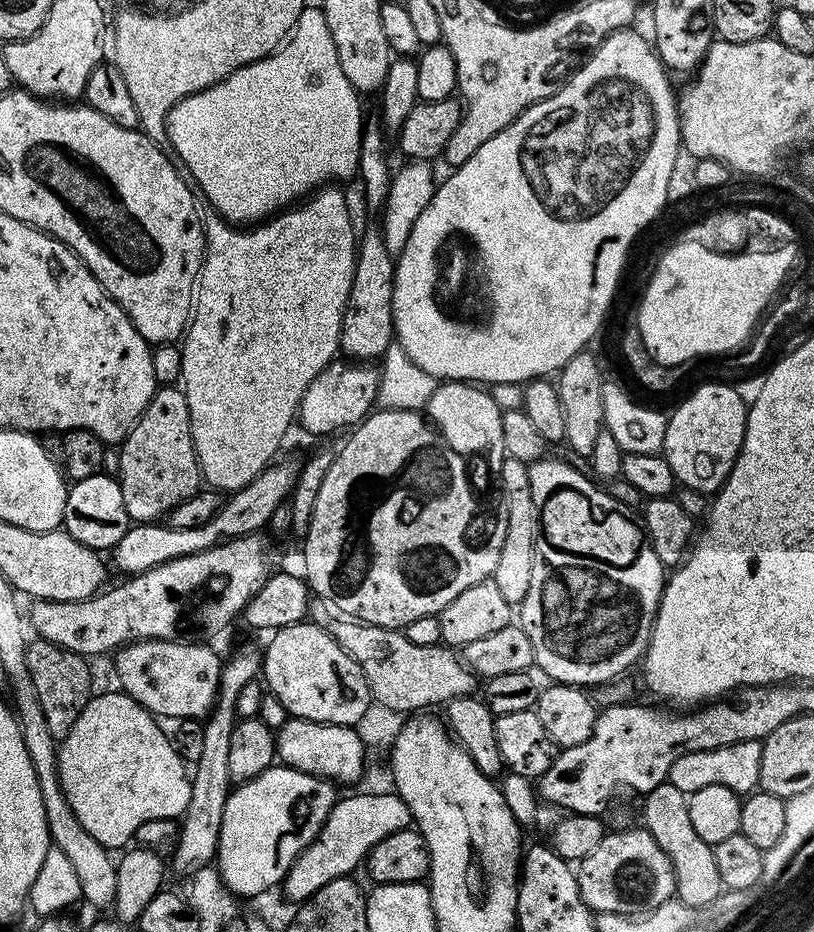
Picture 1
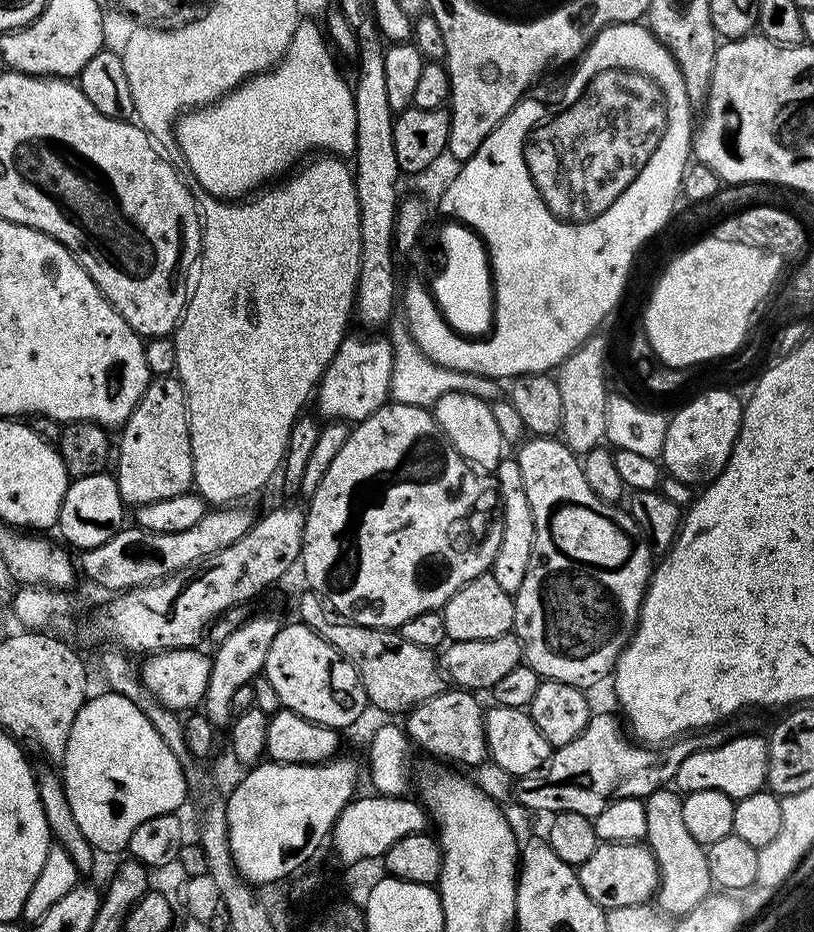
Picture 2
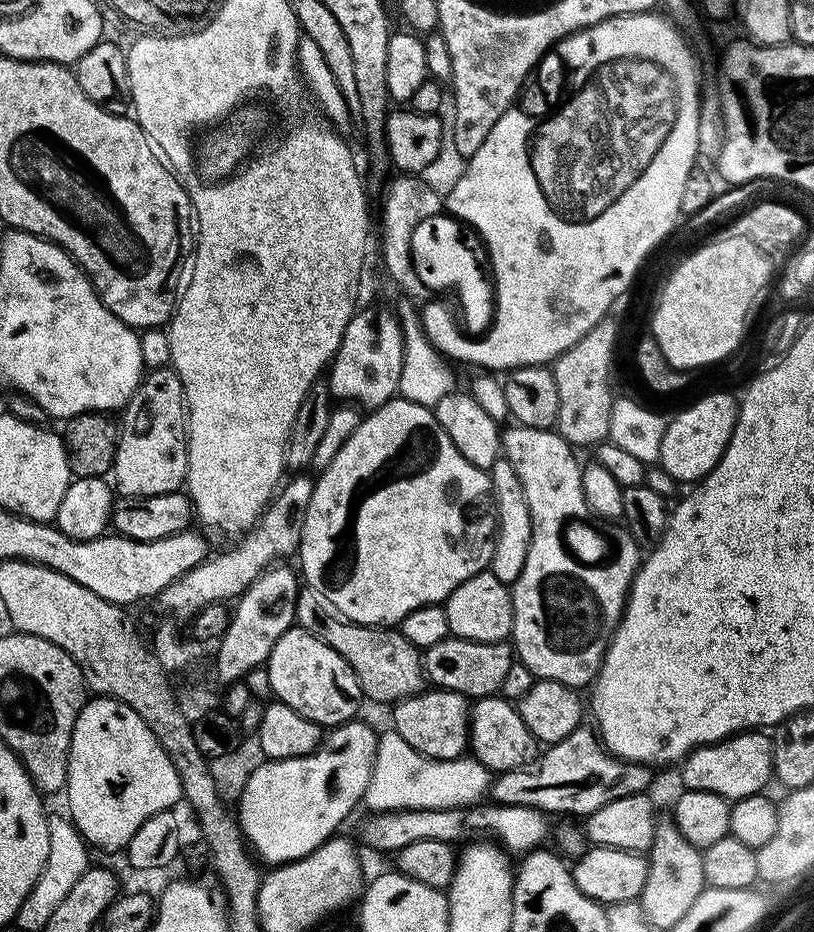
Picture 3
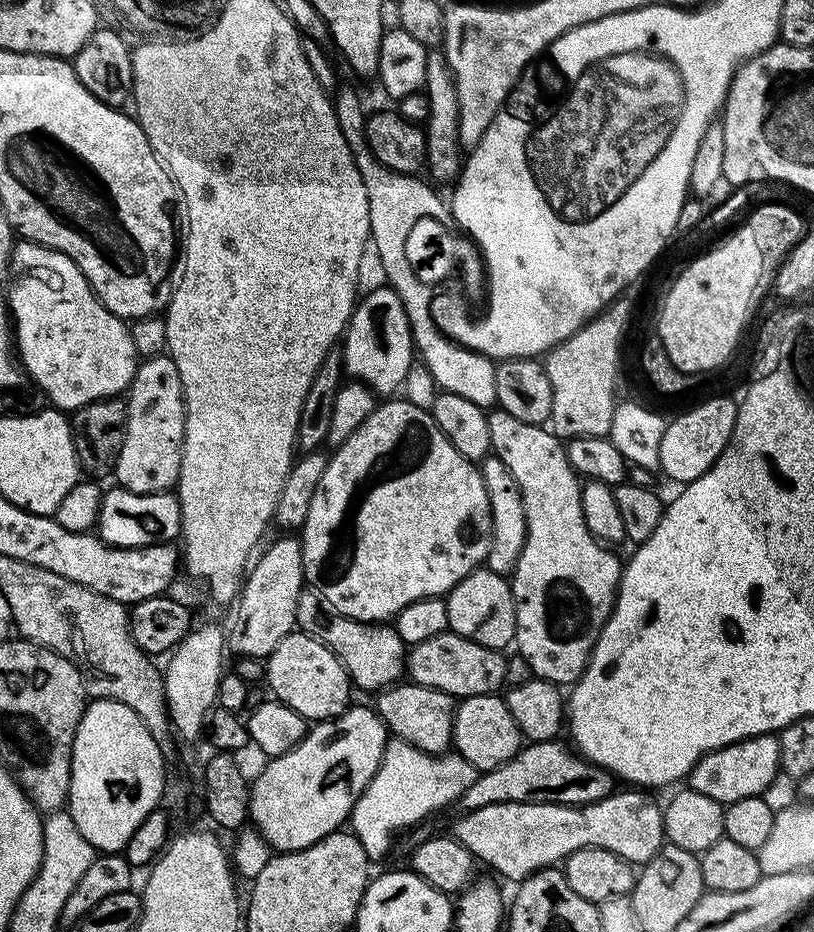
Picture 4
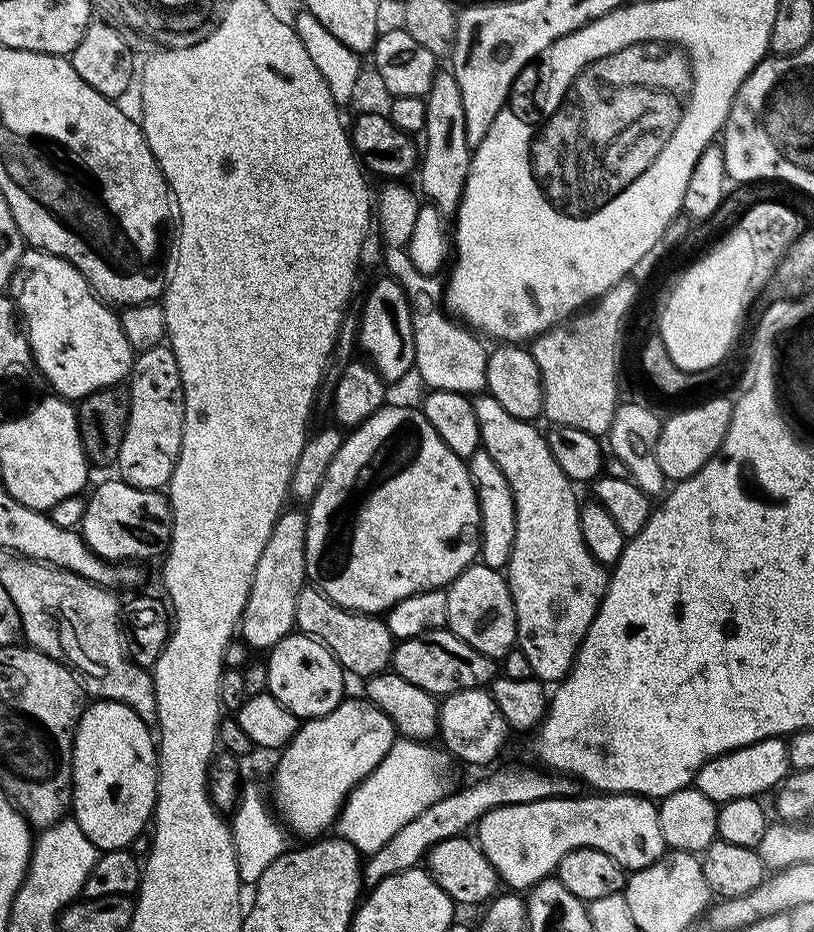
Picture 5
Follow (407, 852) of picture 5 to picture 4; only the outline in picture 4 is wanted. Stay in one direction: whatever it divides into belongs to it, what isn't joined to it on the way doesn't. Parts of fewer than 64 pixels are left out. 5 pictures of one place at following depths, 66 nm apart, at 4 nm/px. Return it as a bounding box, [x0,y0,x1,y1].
[459,739,614,812]

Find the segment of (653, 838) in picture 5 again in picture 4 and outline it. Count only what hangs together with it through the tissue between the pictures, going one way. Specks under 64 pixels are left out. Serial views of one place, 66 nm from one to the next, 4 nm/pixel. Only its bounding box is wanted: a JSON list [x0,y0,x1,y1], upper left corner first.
[450,790,665,882]

